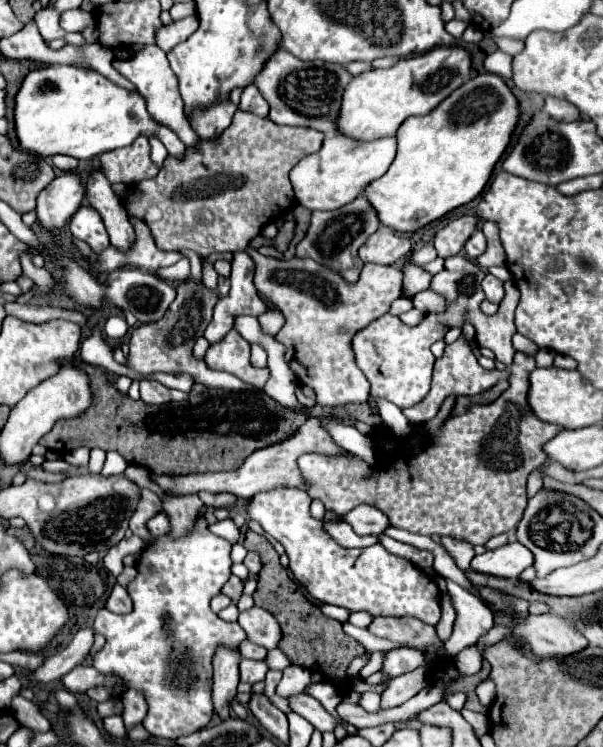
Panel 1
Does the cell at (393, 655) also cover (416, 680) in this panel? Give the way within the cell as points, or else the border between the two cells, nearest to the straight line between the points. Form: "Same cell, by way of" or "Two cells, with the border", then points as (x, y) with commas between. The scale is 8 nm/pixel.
Two cells, with the border (388, 680), (396, 678), (396, 676), (400, 676), (400, 674), (411, 672), (412, 670), (418, 669), (419, 667), (428, 666)

